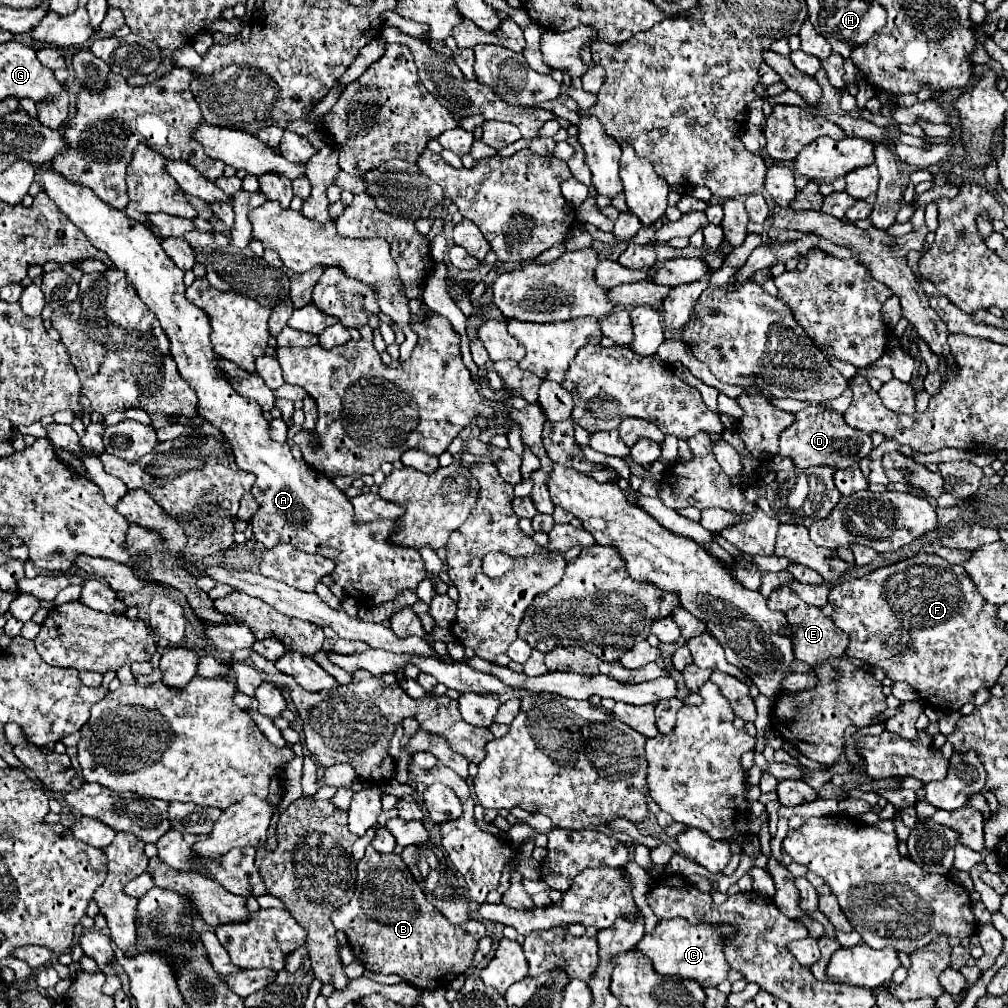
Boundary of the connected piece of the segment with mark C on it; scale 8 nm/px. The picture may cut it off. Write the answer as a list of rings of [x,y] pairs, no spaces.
[[[673,918],[659,922],[653,934],[643,936],[643,940],[635,948],[645,956],[651,956],[655,972],[665,976],[679,976],[685,980],[697,980],[703,988],[709,988],[709,986],[719,986],[721,982],[727,980],[731,966],[723,954],[723,940],[735,934],[737,930],[727,922],[715,926],[711,924],[693,926],[683,918]]]

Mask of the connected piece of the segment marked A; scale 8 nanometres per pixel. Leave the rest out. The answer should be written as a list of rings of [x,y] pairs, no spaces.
[[[37,168],[35,182],[41,184],[43,192],[95,248],[107,252],[115,268],[127,272],[127,278],[135,286],[139,298],[149,306],[165,330],[171,342],[169,352],[181,378],[197,392],[199,418],[221,430],[233,448],[235,464],[241,470],[255,474],[255,484],[251,488],[251,494],[259,504],[259,510],[251,518],[251,532],[255,540],[267,548],[277,542],[287,542],[303,552],[331,558],[335,562],[335,570],[331,574],[333,580],[361,606],[379,606],[395,600],[403,590],[415,590],[417,584],[427,578],[425,564],[415,548],[389,542],[397,528],[395,522],[373,520],[369,524],[359,524],[347,496],[323,474],[311,470],[303,460],[295,460],[287,442],[275,442],[269,436],[269,420],[263,418],[259,404],[239,396],[221,376],[219,362],[209,340],[211,326],[207,314],[185,298],[185,272],[175,268],[175,262],[165,254],[157,236],[149,232],[147,226],[129,220],[125,212],[99,200],[91,188],[73,184],[51,168]]]

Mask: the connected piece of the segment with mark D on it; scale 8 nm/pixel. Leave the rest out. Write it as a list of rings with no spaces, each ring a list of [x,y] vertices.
[[[807,408],[801,416],[797,416],[795,424],[781,432],[779,446],[783,456],[791,456],[797,468],[809,466],[831,466],[831,468],[847,468],[861,458],[869,456],[873,450],[873,442],[867,434],[851,428],[843,416],[829,408]]]

